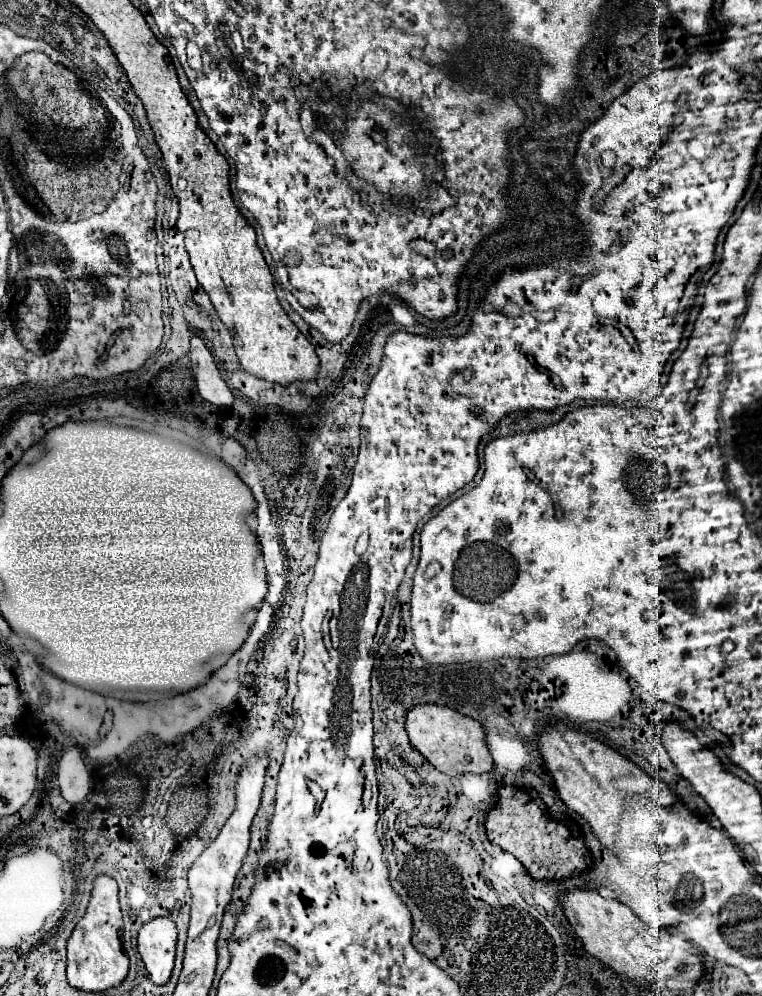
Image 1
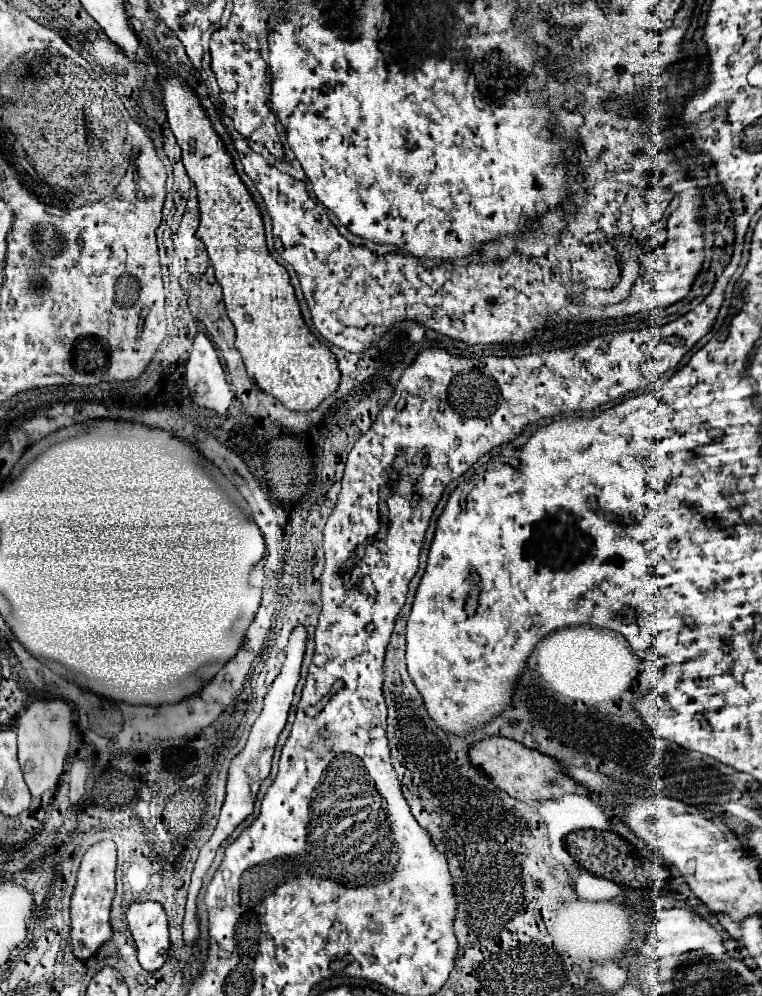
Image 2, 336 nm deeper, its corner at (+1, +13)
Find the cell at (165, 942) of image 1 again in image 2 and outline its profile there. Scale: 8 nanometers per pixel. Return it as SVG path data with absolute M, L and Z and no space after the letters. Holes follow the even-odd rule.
M132 903L126 911L130 933L136 941L138 963L146 971L156 971L168 957L168 921L160 903Z

